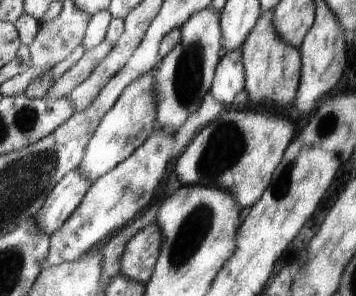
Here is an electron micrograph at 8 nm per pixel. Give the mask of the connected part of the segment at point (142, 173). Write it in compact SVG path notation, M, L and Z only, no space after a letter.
M155 129L126 161L95 180L79 208L71 214L70 220L50 235L50 254L46 265L56 266L80 260L92 246L100 244L106 236L118 233L124 225L135 220L136 214L149 208L148 204L152 202L156 188L168 170L174 148L172 133L168 129Z

